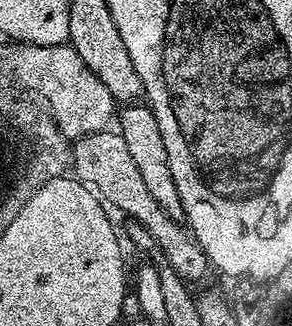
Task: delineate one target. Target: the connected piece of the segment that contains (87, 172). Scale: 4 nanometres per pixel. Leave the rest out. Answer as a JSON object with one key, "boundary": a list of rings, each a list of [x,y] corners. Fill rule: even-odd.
{"boundary":[[[107,128],[95,134],[85,134],[84,137],[77,139],[73,146],[73,177],[97,191],[111,207],[114,205],[116,209],[123,210],[127,214],[127,219],[135,220],[144,226],[156,240],[159,251],[182,279],[195,284],[194,282],[202,282],[212,274],[206,253],[194,241],[191,231],[179,219],[170,218],[168,212],[164,212],[164,208],[160,208],[160,204],[156,204],[155,198],[148,193],[144,179],[140,177],[140,171],[136,168],[136,163],[132,160],[128,147],[124,145],[124,140],[117,129]]]}

